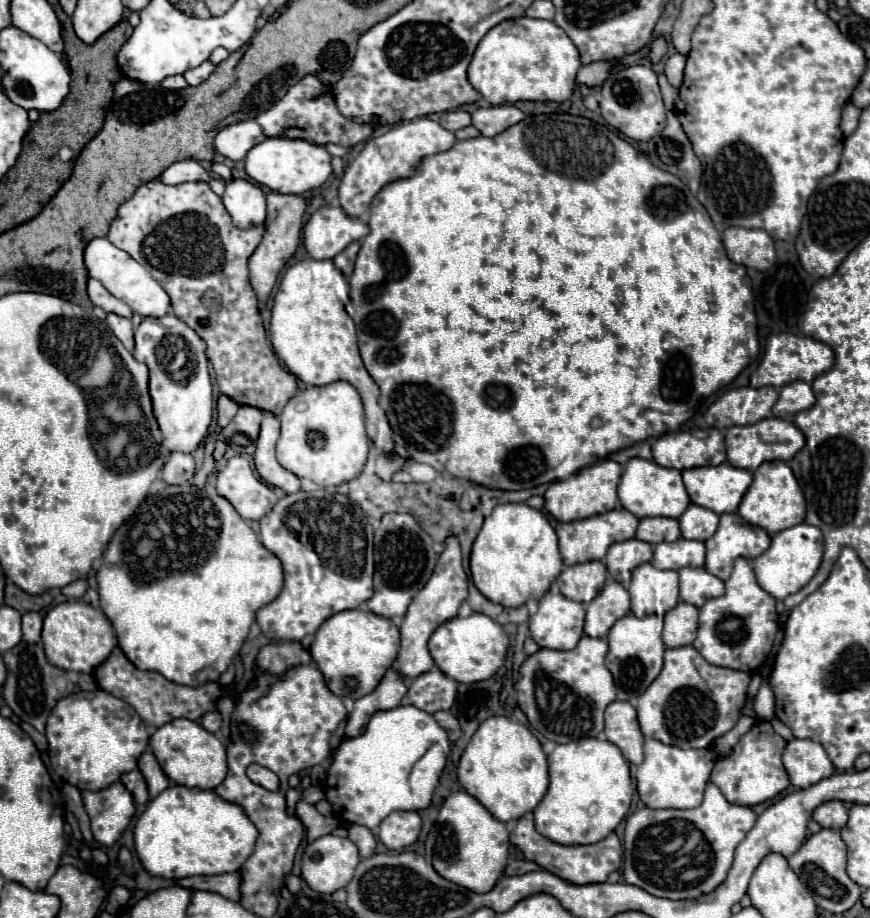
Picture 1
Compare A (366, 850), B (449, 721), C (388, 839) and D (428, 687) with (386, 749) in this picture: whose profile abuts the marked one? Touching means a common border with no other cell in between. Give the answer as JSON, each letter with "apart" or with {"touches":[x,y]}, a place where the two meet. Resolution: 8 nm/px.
{"A":{"touches":[362,825]},"B":{"touches":[443,728]},"C":{"touches":[396,810]},"D":{"touches":[417,708]}}

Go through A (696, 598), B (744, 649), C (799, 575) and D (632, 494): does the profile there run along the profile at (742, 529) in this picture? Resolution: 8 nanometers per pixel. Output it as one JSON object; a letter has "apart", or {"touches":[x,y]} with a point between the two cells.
{"A":{"touches":[713,574]},"B":{"touches":[733,565]},"C":{"touches":[764,550]},"D":"apart"}

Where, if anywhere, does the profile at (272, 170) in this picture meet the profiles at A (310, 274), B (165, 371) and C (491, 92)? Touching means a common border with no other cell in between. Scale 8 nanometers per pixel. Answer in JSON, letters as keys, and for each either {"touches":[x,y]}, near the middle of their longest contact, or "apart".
{"A":"apart","B":"apart","C":"apart"}

